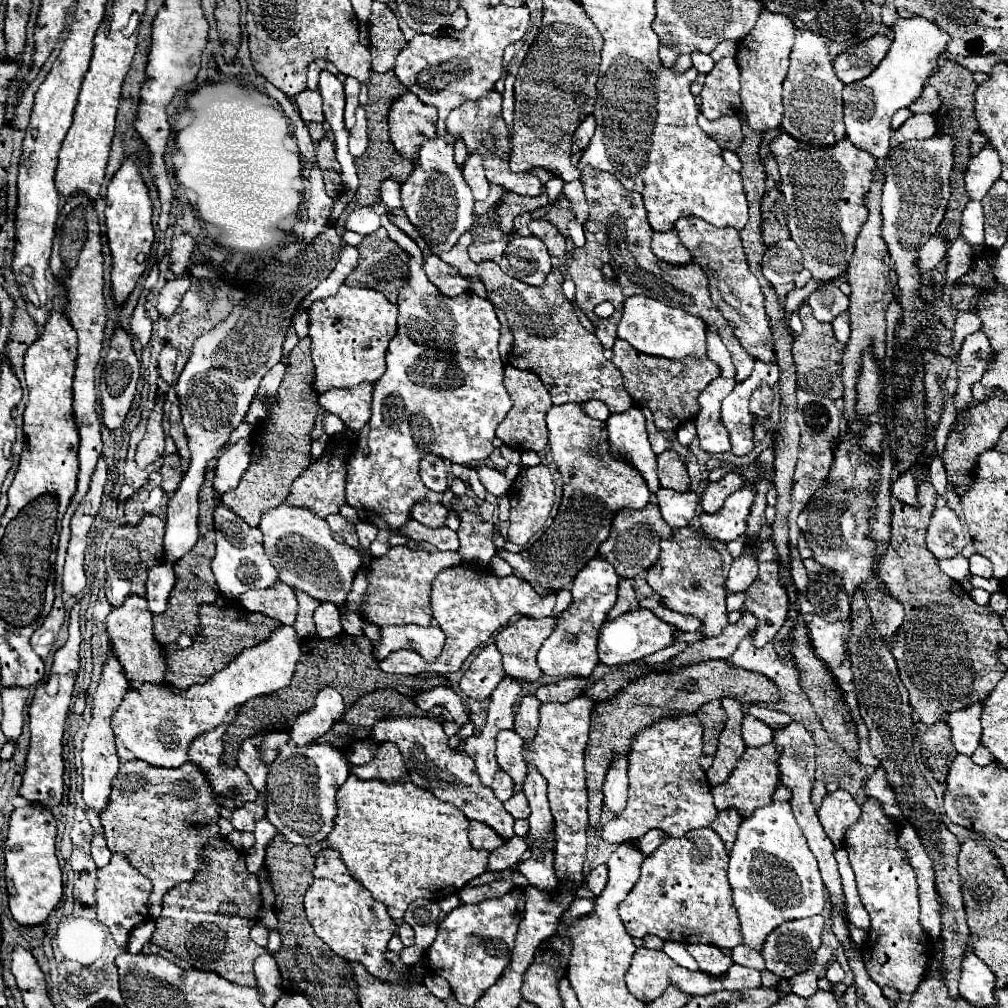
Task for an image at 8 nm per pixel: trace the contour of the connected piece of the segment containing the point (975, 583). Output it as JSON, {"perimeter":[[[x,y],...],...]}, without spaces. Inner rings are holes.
{"perimeter":[[[973,576],[971,578],[971,586],[973,588],[983,588],[989,594],[995,592],[995,590],[1001,590],[1001,582],[997,578],[979,578],[979,576]]]}

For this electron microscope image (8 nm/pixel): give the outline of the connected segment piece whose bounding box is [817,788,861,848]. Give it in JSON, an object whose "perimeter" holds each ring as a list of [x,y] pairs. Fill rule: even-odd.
{"perimeter":[[[837,788],[835,792],[829,792],[823,798],[823,804],[817,812],[825,834],[839,848],[843,846],[843,836],[847,828],[859,820],[859,814],[861,814],[861,808],[855,802],[855,798],[841,788]]]}

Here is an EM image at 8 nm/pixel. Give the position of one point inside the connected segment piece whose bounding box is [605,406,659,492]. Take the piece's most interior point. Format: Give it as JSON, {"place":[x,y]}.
{"place":[627,437]}

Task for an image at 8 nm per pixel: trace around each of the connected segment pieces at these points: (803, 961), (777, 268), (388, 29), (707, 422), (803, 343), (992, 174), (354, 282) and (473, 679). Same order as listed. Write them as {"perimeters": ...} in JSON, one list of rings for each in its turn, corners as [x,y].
{"perimeters":[[[[813,916],[813,918],[785,922],[777,930],[773,930],[763,948],[767,970],[779,978],[791,978],[803,970],[809,970],[815,964],[815,950],[821,946],[823,926],[825,926],[823,916]]],[[[781,240],[775,246],[769,246],[763,256],[763,276],[773,284],[789,284],[795,274],[803,270],[803,258],[797,244],[789,240]]],[[[373,2],[369,18],[369,50],[373,56],[373,72],[393,70],[397,54],[405,46],[405,36],[399,30],[397,16],[383,4]]],[[[717,378],[699,396],[701,410],[699,410],[699,416],[695,418],[695,424],[697,424],[697,436],[699,436],[701,448],[705,452],[721,454],[731,450],[729,434],[721,422],[721,400],[727,394],[731,394],[735,384],[737,382],[733,378],[731,380]]],[[[803,304],[799,308],[799,316],[803,322],[803,332],[795,336],[793,342],[793,360],[797,366],[797,384],[799,386],[811,386],[811,388],[821,388],[821,394],[829,396],[831,400],[843,398],[843,382],[841,382],[841,356],[845,346],[835,340],[831,324],[821,324],[815,320],[811,314],[811,308]]],[[[991,144],[971,158],[969,168],[965,172],[965,184],[971,200],[981,200],[989,188],[1001,178],[1001,158]]],[[[379,228],[375,234],[371,236],[365,236],[361,240],[361,244],[357,246],[359,250],[359,264],[357,264],[357,270],[353,270],[347,278],[345,278],[345,284],[347,286],[361,286],[361,288],[373,288],[381,294],[385,294],[385,298],[389,302],[397,302],[397,290],[405,284],[407,280],[407,262],[409,262],[409,256],[389,238],[389,234]]],[[[489,644],[475,656],[471,666],[463,672],[459,686],[473,700],[487,700],[491,692],[499,686],[503,676],[505,670],[501,654],[495,644]]]]}

